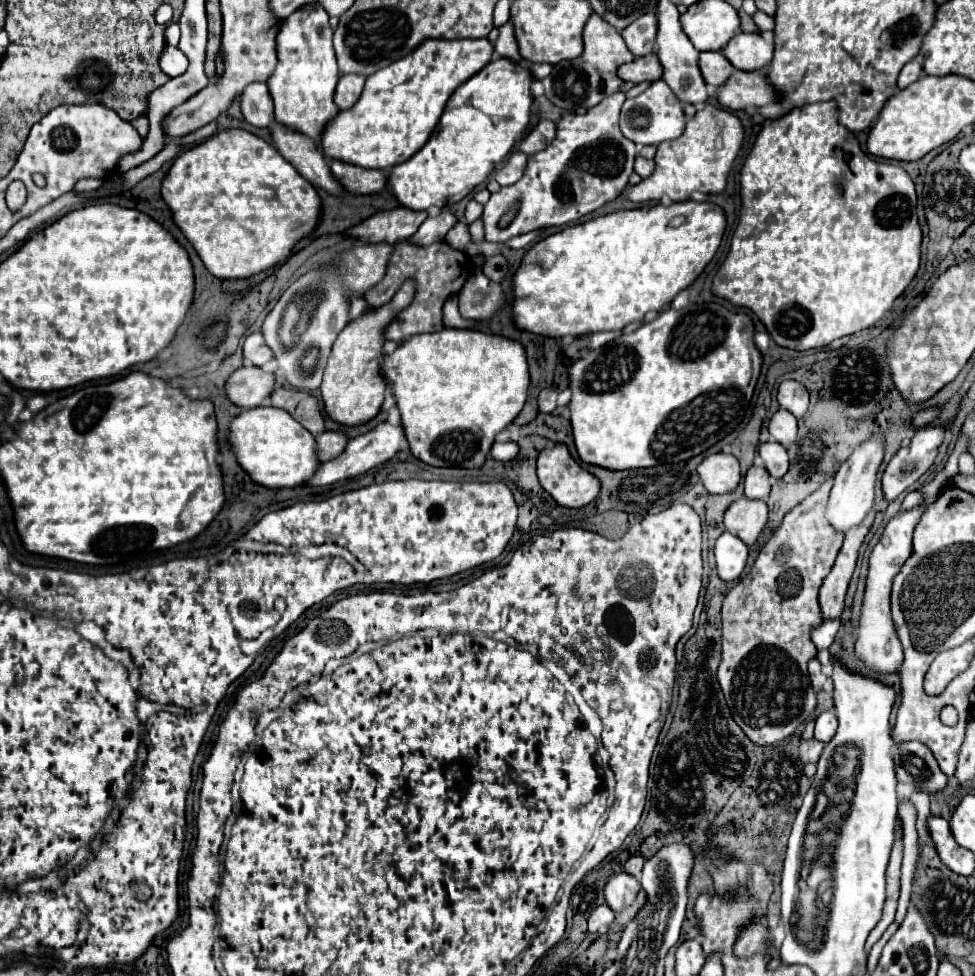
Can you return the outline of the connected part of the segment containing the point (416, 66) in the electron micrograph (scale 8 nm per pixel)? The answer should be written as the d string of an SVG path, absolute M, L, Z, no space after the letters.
M455 39L455 41L423 41L413 53L391 63L385 69L367 77L365 89L359 101L347 109L339 111L339 117L333 117L323 129L321 151L329 159L339 159L349 165L359 165L363 169L391 169L411 155L415 155L429 139L431 131L439 123L443 107L451 93L465 83L469 77L479 73L493 57L493 45L487 39Z

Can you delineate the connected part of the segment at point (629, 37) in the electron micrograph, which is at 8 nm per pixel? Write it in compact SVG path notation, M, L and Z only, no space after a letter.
M645 13L641 15L635 23L631 23L629 27L623 29L623 39L627 49L635 55L635 57L643 57L653 53L655 47L655 13Z

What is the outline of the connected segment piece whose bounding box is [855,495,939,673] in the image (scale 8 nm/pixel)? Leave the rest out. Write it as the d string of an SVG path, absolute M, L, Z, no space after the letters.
M931 495L923 499L917 507L909 511L897 513L885 527L879 543L875 545L871 559L869 559L869 575L867 575L867 587L865 587L865 601L863 601L863 611L861 611L861 621L859 621L859 635L855 643L855 651L865 661L869 667L875 671L887 671L893 673L901 667L903 663L903 647L901 641L895 633L895 627L891 627L891 611L889 611L889 595L891 595L891 581L899 573L901 565L909 559L911 555L911 539L913 539L913 529L919 523L919 517L925 513L925 509L937 501L939 495Z

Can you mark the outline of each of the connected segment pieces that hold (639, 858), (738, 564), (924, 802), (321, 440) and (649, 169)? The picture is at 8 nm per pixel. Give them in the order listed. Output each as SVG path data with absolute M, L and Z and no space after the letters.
M631 855L625 863L625 871L631 873L633 877L639 877L641 869L643 869L643 863L645 863L645 857L643 855Z
M721 533L717 543L715 543L715 563L717 563L717 573L723 581L733 581L741 575L745 563L747 563L747 545L731 535L731 533Z
M916 790L910 797L910 802L916 808L917 812L916 830L919 839L935 848L931 835L929 835L927 829L927 819L931 814L929 795Z
M325 431L325 433L319 433L315 437L315 443L317 443L317 453L319 453L319 461L331 461L333 457L337 457L339 453L343 453L345 445L347 445L347 437L339 431Z
M641 155L635 157L635 173L637 173L637 175L641 175L641 177L649 177L649 175L653 173L653 169L655 169L655 163L653 163L653 161L643 159Z

